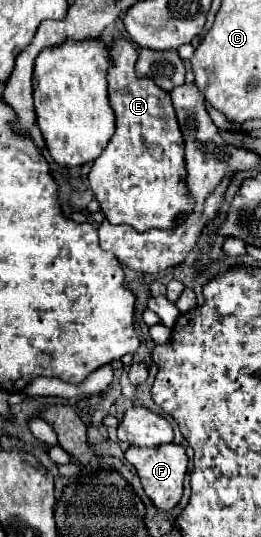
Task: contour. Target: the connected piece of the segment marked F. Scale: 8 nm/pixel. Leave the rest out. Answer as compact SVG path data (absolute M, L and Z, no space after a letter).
M169 443L155 449L143 449L143 447L129 447L125 451L125 459L137 469L137 475L141 479L141 485L147 493L147 497L153 501L153 505L161 513L169 513L183 497L183 479L187 473L187 453L183 447Z

